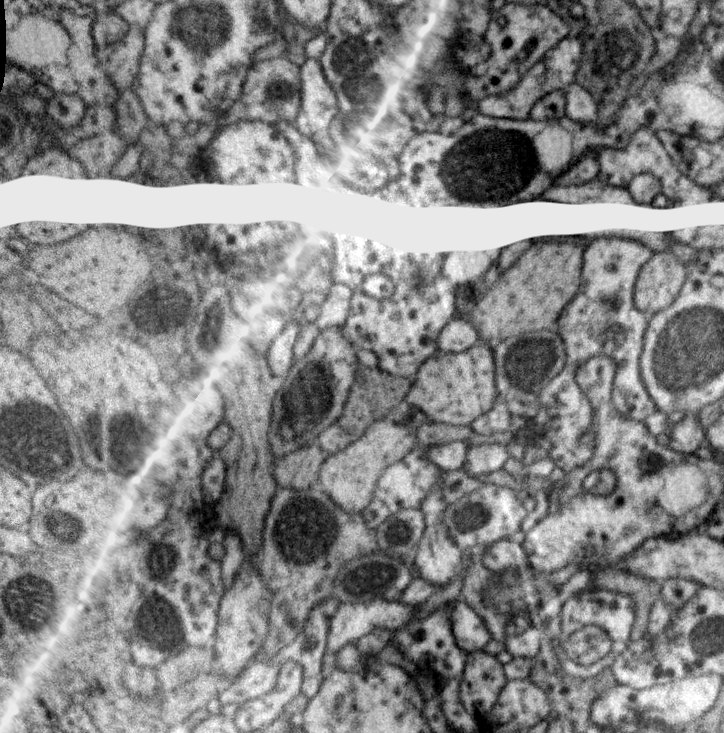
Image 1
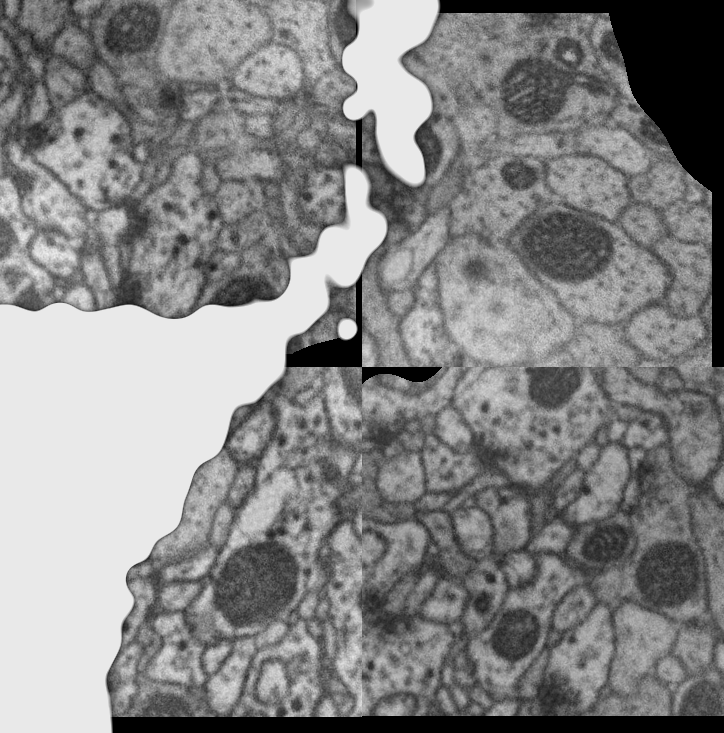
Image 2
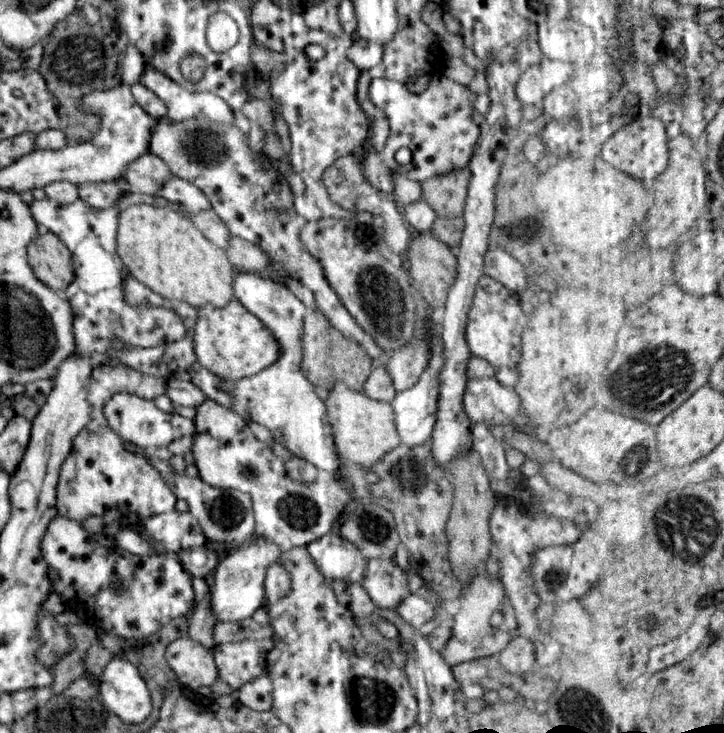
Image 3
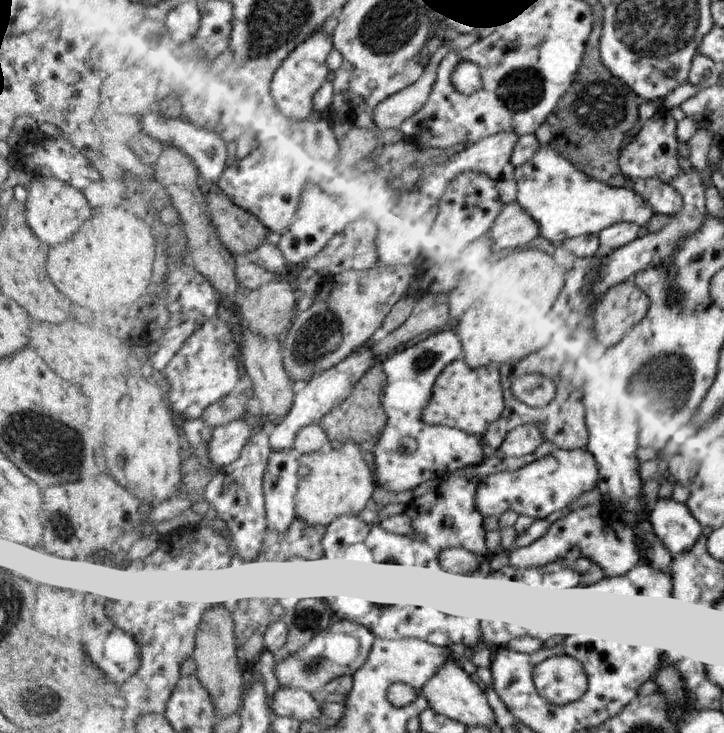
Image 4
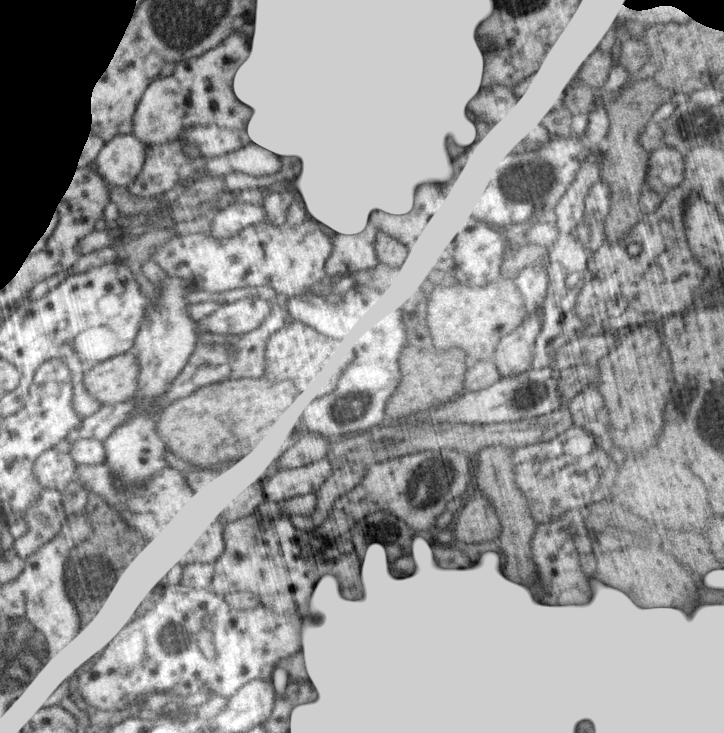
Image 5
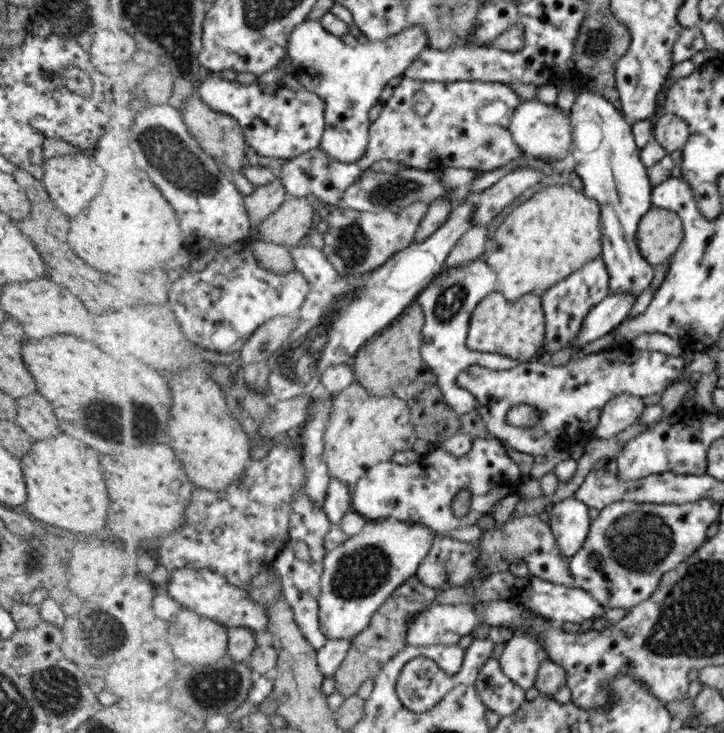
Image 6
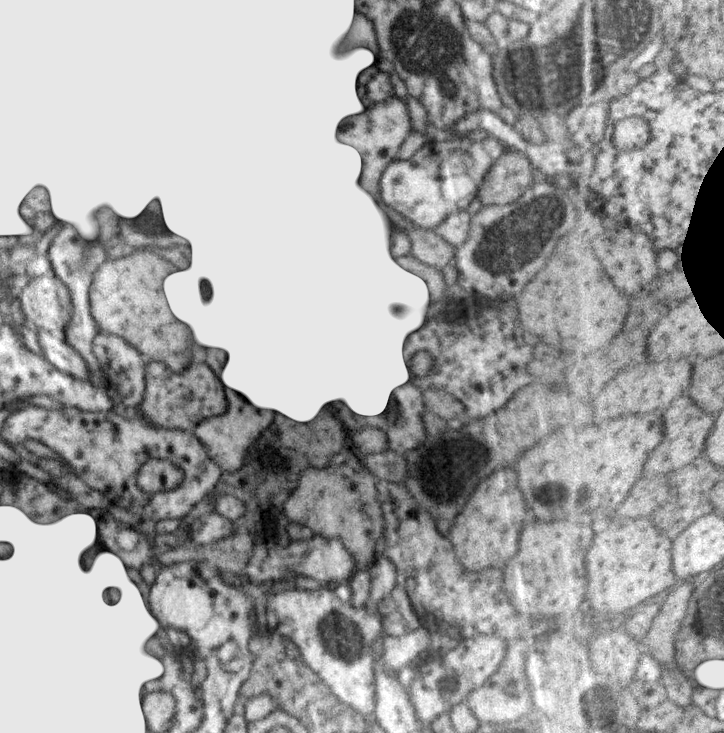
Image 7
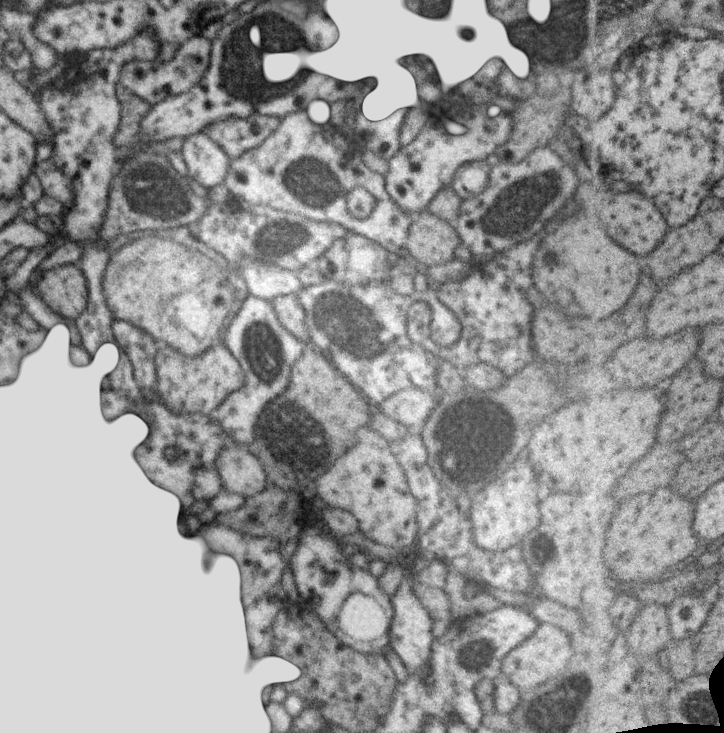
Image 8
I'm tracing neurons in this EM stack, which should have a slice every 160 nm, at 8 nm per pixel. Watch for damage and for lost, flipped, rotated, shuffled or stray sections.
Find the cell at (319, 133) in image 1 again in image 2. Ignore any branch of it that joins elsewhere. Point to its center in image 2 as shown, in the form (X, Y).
(51, 251)

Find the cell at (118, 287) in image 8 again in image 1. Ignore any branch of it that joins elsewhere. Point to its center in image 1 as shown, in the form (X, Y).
(533, 296)

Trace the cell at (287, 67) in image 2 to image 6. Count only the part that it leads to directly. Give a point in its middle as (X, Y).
(71, 181)

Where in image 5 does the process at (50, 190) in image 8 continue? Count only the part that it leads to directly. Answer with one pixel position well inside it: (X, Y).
(53, 467)

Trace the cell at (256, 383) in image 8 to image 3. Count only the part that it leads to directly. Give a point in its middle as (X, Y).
(277, 398)

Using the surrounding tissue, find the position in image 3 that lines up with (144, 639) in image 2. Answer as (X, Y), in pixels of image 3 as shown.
(85, 137)

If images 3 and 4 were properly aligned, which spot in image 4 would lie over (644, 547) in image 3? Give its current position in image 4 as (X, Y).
(38, 625)

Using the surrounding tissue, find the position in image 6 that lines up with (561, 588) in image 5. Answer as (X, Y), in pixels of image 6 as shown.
(197, 200)

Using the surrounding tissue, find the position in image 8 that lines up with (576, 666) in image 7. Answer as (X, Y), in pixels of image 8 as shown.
(607, 626)

